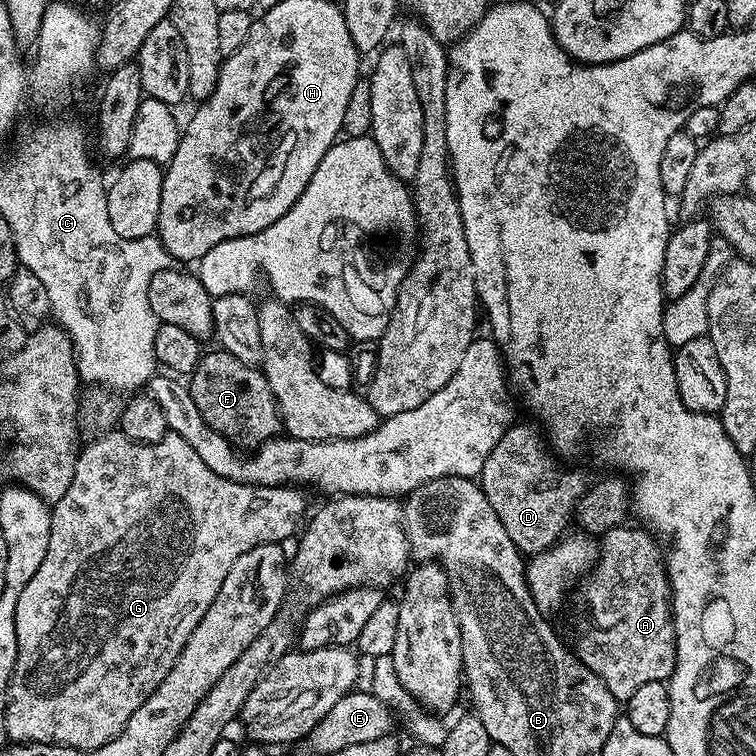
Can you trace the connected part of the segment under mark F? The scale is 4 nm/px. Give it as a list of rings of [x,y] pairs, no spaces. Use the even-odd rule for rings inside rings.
[[[215,351],[201,355],[198,366],[190,373],[192,381],[187,382],[186,389],[210,428],[227,438],[237,436],[246,450],[256,450],[263,441],[276,438],[282,428],[274,394],[259,367],[238,362],[229,352]]]

